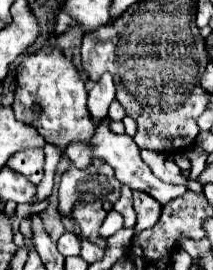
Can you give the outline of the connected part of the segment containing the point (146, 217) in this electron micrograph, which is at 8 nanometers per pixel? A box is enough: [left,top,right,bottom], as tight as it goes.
[133,191,161,233]

